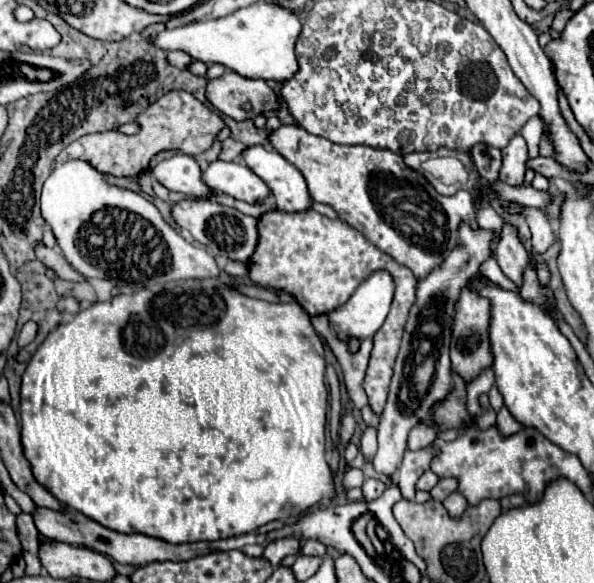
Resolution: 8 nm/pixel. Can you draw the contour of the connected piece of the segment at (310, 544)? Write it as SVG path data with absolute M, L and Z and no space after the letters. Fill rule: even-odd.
M306 540L302 544L300 554L304 554L304 556L324 556L326 554L326 546L322 542L318 542L318 540Z

